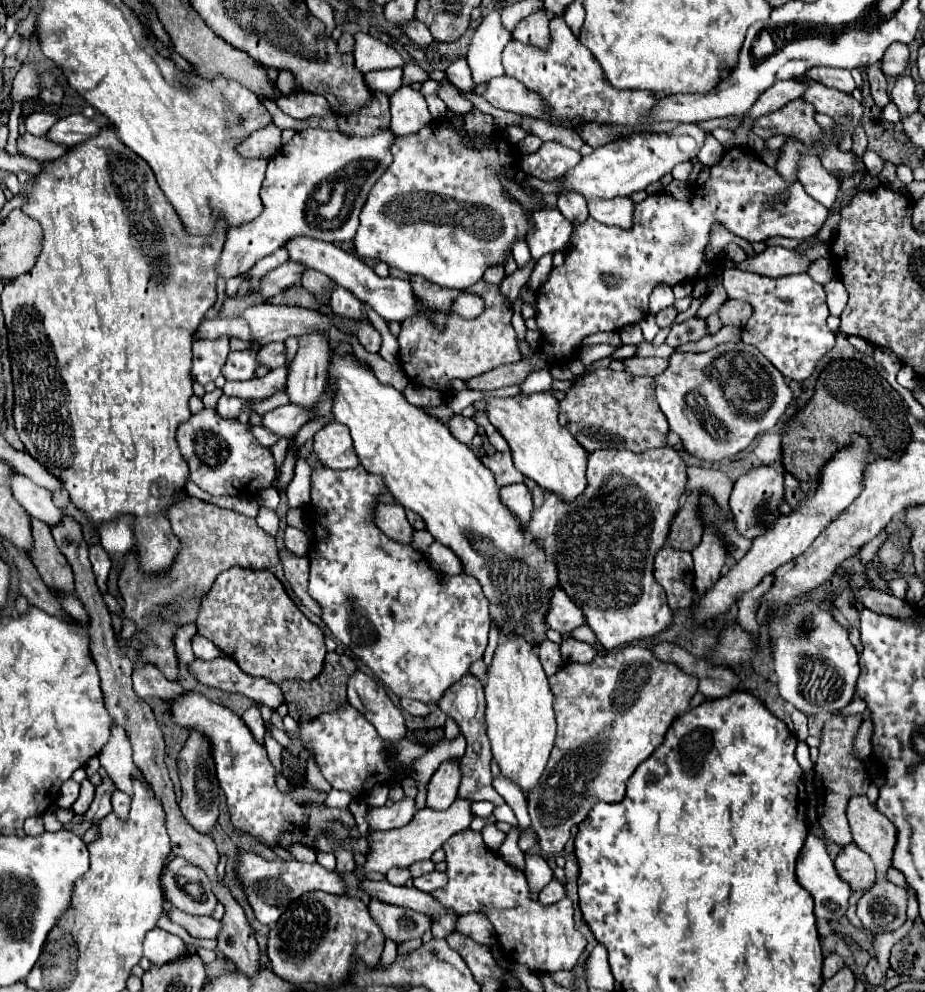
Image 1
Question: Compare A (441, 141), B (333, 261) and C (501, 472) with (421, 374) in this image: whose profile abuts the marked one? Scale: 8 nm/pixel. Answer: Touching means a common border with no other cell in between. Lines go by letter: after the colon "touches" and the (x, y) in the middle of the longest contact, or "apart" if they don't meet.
A: touches (433, 282)
B: touches (413, 294)
C: apart

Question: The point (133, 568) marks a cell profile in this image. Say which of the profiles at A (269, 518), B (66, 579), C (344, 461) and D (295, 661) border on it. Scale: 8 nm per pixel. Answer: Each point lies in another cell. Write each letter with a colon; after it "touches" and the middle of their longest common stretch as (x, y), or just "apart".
A: touches (263, 529)
B: apart
C: apart
D: touches (218, 575)

